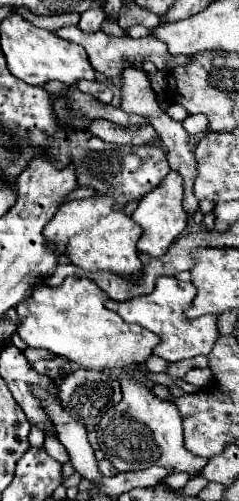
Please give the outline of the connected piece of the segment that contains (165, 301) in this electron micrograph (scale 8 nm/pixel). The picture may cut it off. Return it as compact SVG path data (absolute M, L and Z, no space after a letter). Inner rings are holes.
M159 277L155 283L153 293L135 297L129 301L113 301L107 299L107 309L115 311L117 315L123 317L127 323L137 323L155 335L159 335L161 343L153 349L153 353L169 363L197 357L197 355L209 355L213 343L217 341L217 315L204 315L191 321L185 317L187 305L191 305L191 299L196 295L196 288L191 281L179 281L177 277Z

